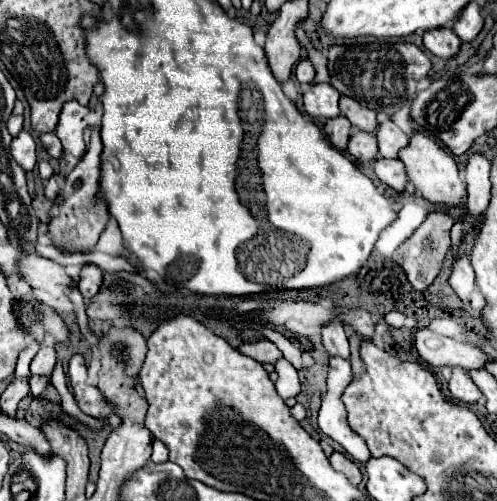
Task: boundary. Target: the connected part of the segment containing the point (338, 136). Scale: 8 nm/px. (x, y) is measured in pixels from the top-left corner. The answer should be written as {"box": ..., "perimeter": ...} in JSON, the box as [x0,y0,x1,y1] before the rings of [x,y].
{"box":[323,116,351,150],"perimeter":[[[337,116],[337,118],[327,120],[323,130],[337,150],[345,150],[345,144],[347,144],[349,132],[351,132],[351,124],[349,124],[349,120],[345,120],[345,116]]]}

